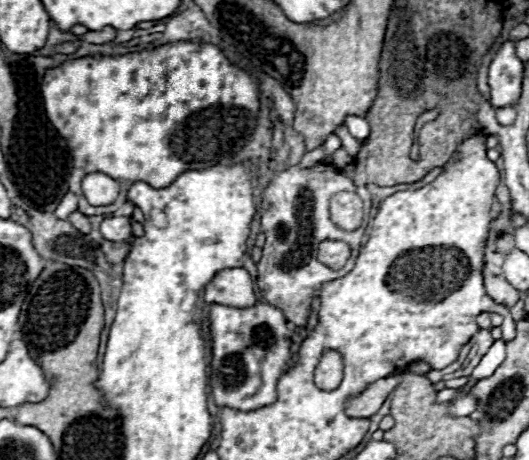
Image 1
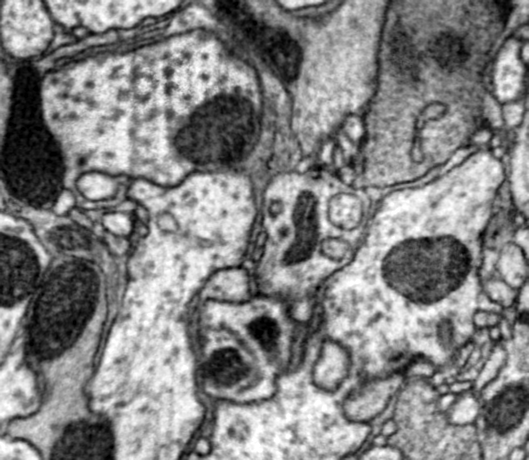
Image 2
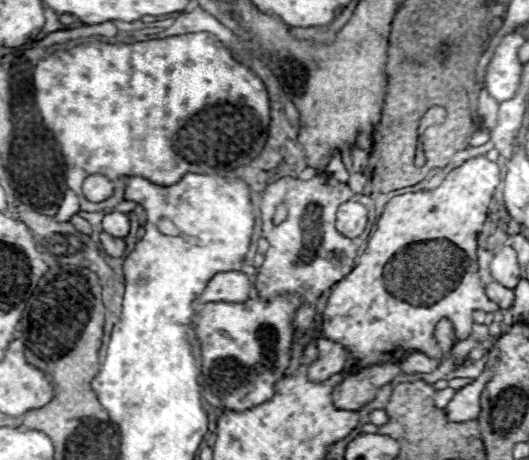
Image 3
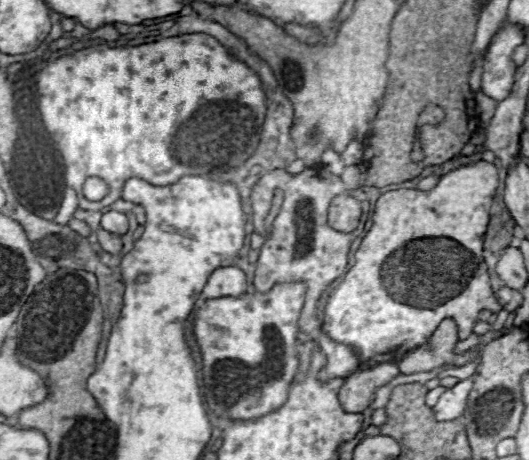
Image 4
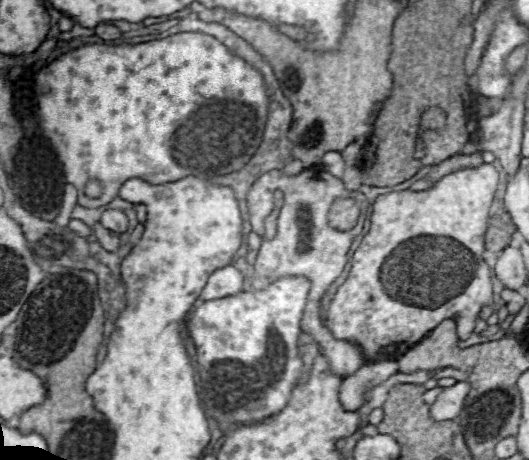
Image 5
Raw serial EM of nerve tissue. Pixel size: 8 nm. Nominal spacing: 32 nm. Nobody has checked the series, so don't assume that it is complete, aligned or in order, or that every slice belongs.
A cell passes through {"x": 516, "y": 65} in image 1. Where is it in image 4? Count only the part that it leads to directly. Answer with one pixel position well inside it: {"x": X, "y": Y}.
{"x": 497, "y": 80}

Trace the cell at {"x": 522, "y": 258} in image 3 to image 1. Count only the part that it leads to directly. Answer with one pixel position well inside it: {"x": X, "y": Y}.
{"x": 526, "y": 240}

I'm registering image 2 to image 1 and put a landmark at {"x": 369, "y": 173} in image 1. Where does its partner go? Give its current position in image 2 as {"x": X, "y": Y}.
{"x": 367, "y": 175}

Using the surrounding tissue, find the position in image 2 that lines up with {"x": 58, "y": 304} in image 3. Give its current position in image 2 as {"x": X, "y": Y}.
{"x": 63, "y": 298}

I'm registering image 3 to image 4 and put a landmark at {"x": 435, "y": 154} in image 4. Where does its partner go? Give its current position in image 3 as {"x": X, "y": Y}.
{"x": 438, "y": 156}

